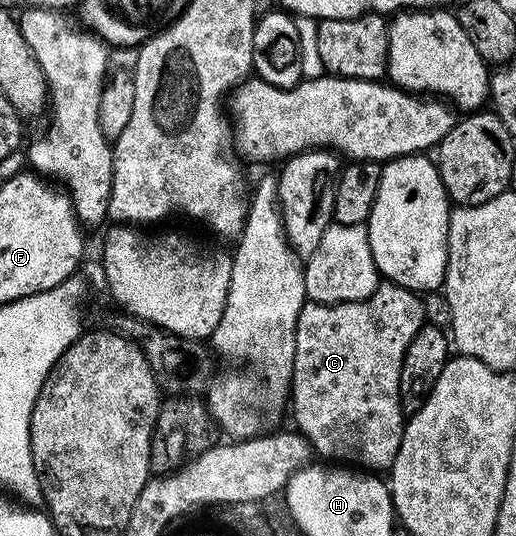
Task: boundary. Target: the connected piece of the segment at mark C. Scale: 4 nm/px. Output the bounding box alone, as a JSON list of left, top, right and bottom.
[289,279,425,471]

